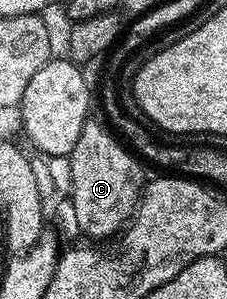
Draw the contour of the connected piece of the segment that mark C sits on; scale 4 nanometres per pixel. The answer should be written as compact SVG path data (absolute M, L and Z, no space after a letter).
M85 122L82 136L78 136L78 144L74 144L71 154L67 155L72 181L72 214L76 217L77 228L88 240L111 239L123 231L136 211L136 203L140 201L140 191L146 181L144 170L140 167L141 159L101 122Z

